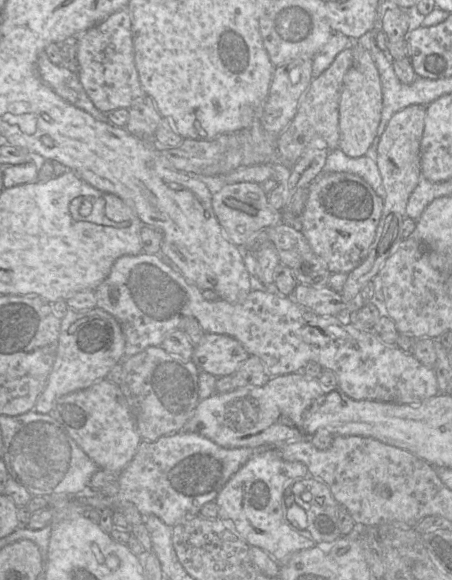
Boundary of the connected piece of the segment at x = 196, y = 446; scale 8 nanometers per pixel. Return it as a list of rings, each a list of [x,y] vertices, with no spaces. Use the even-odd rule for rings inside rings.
[[[183,431],[163,436],[154,442],[142,440],[133,459],[119,474],[119,492],[116,496],[96,494],[95,489],[88,488],[88,491],[78,498],[97,510],[113,509],[121,501],[128,501],[136,506],[143,517],[155,515],[165,524],[174,527],[188,518],[199,515],[203,505],[216,500],[228,480],[262,449],[225,448],[200,434]]]

